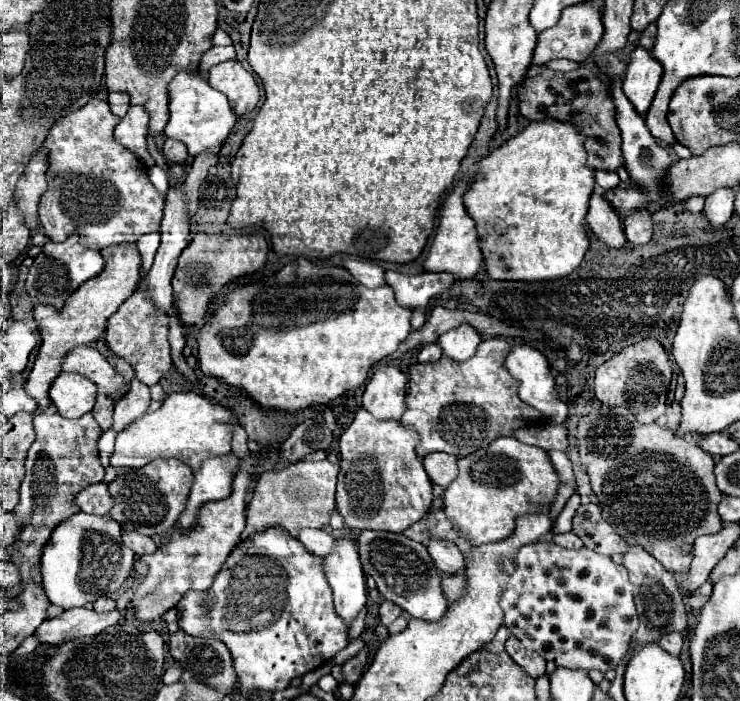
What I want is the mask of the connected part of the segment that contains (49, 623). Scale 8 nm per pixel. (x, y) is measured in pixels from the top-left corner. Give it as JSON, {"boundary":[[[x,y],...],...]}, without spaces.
{"boundary":[[[70,608],[64,610],[64,614],[58,618],[44,620],[34,634],[40,642],[58,644],[70,638],[100,634],[108,626],[120,624],[122,620],[124,620],[124,612],[120,612],[118,608],[104,614],[98,614],[96,610],[90,608]]]}

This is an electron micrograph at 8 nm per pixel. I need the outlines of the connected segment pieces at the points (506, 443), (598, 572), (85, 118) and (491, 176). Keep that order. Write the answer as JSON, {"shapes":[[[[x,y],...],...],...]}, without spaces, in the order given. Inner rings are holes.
{"shapes":[[[[512,436],[496,438],[486,454],[458,458],[458,476],[444,490],[444,514],[472,546],[498,542],[514,532],[514,518],[530,510],[540,510],[556,496],[558,476],[542,448],[528,446]]],[[[536,542],[522,546],[512,560],[504,562],[510,582],[502,592],[500,606],[504,610],[504,624],[528,648],[536,650],[544,660],[568,670],[614,670],[626,656],[632,636],[638,630],[638,612],[634,604],[634,588],[628,580],[626,568],[614,564],[612,558],[592,552],[588,548],[566,550],[554,542]]],[[[92,98],[86,106],[68,114],[66,118],[62,118],[52,126],[44,142],[44,148],[48,150],[48,164],[50,164],[46,172],[48,190],[42,194],[38,204],[40,226],[52,242],[64,242],[68,236],[78,234],[84,246],[102,250],[106,246],[114,246],[122,242],[136,242],[142,234],[160,230],[164,198],[152,186],[146,166],[142,162],[138,166],[138,158],[114,140],[112,130],[118,122],[120,118],[110,112],[106,100]]],[[[530,122],[520,134],[478,160],[478,176],[462,200],[476,222],[488,276],[546,282],[572,274],[590,246],[582,222],[586,222],[594,184],[594,172],[586,166],[584,138],[568,122]]]]}

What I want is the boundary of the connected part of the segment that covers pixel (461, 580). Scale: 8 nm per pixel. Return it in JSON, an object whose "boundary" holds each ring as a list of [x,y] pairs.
{"boundary":[[[462,574],[442,576],[442,592],[444,592],[448,602],[454,602],[454,600],[462,598],[464,590],[466,590],[466,578]]]}

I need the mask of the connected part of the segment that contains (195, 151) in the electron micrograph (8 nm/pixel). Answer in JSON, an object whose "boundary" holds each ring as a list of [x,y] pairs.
{"boundary":[[[200,72],[178,74],[170,82],[170,120],[164,128],[164,134],[168,138],[184,142],[190,156],[198,156],[202,152],[218,154],[224,140],[232,132],[234,124],[236,124],[236,114],[232,112],[228,98],[222,92],[210,88]]]}

